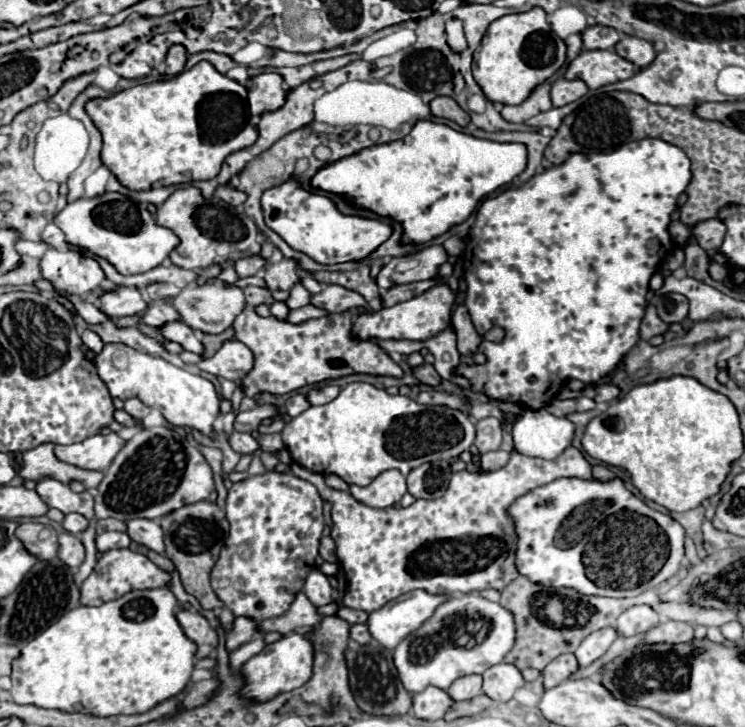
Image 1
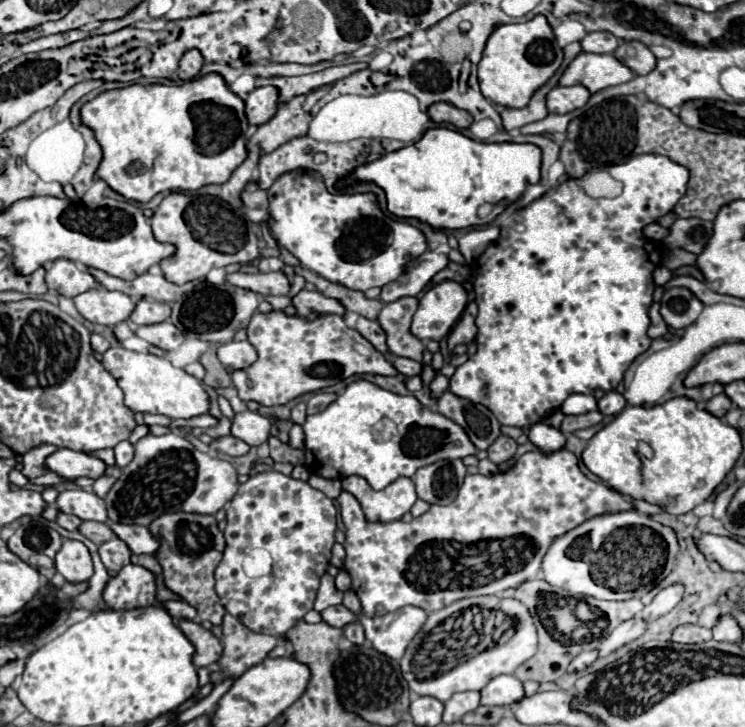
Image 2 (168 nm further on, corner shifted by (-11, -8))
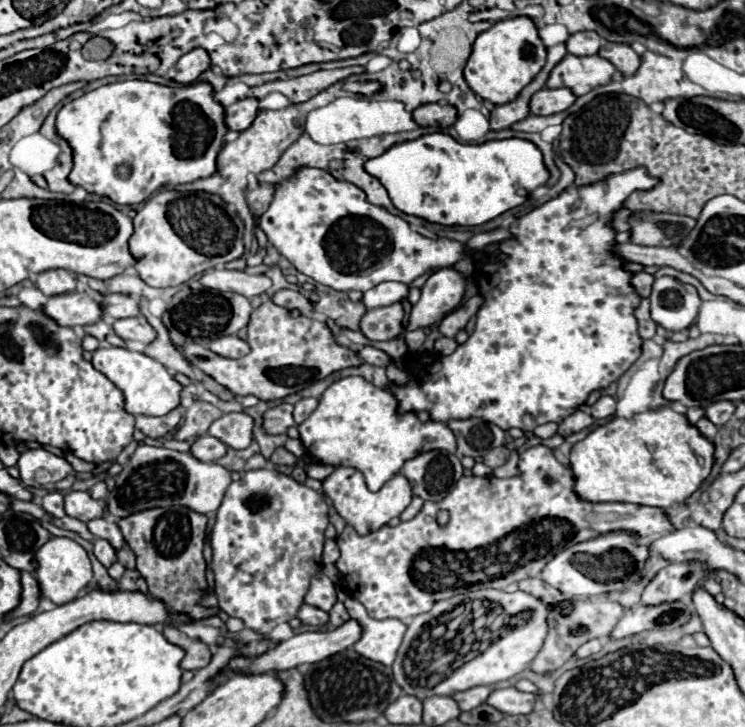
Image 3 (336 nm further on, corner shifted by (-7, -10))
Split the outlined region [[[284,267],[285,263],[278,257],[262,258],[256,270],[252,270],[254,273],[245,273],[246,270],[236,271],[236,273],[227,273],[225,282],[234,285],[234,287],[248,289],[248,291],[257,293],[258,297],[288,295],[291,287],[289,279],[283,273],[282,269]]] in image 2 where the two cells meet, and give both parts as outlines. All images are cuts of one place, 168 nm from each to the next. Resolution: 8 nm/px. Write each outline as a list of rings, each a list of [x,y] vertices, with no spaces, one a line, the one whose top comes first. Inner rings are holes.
[[[269,257],[269,258],[260,259],[256,271],[264,272],[264,273],[283,271],[282,269],[284,267],[285,267],[285,263],[283,263],[282,259],[278,257]]]
[[[246,270],[236,271],[236,273],[227,273],[225,282],[248,289],[257,293],[258,297],[288,295],[291,289],[289,279],[283,271],[245,273]]]

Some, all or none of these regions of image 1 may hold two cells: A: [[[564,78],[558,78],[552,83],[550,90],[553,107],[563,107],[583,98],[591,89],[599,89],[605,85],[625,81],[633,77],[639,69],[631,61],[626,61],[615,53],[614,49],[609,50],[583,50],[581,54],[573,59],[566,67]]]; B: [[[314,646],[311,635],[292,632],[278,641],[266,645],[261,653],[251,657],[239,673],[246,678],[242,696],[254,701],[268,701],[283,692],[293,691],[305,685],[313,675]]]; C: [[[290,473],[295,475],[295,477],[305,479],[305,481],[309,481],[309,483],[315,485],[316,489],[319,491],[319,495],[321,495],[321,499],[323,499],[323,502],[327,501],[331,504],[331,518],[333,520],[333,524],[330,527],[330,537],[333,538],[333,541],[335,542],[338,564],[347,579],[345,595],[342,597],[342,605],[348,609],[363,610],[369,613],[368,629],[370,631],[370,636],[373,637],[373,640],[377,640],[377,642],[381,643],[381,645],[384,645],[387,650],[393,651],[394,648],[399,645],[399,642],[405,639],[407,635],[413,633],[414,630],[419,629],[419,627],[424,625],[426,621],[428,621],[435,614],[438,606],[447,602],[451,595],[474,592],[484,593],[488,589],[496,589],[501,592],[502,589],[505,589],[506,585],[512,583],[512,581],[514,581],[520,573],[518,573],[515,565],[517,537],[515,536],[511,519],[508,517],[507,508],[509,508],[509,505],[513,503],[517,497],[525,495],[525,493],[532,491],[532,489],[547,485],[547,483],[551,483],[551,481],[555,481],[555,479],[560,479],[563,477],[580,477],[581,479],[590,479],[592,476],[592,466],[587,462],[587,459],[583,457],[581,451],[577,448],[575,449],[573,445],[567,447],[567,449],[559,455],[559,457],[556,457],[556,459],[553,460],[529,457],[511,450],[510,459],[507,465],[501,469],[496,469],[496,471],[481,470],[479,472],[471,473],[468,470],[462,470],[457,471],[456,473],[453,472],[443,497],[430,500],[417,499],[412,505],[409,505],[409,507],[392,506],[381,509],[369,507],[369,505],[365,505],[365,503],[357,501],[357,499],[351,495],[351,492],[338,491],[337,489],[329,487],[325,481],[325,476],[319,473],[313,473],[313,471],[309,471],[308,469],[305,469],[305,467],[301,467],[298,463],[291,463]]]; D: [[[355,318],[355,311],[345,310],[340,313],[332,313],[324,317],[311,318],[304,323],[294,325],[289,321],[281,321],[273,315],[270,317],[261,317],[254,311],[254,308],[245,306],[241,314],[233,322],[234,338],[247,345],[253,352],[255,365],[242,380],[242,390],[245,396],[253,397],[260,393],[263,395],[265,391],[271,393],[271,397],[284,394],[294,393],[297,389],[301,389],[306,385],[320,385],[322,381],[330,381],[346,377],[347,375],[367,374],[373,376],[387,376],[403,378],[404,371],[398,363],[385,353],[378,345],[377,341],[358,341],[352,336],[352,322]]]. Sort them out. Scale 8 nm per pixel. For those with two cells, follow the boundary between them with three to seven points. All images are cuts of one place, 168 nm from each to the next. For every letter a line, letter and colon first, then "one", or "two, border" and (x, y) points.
A: two, border (564, 78), (580, 78), (589, 90)
B: one
C: two, border (450, 595), (448, 593), (427, 592), (422, 588), (417, 588), (389, 600), (369, 614)
D: one

